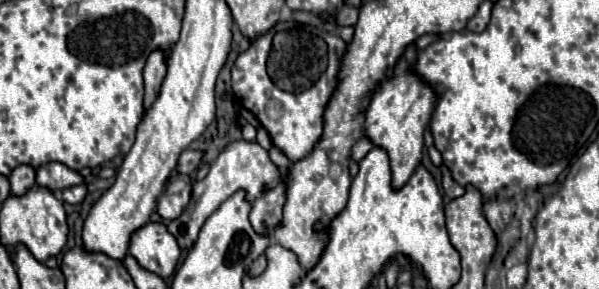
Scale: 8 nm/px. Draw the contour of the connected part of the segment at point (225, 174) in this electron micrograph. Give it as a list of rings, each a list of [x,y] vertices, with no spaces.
[[[245,140],[233,142],[211,164],[209,174],[203,180],[193,184],[193,194],[191,194],[189,206],[185,208],[185,212],[177,220],[171,220],[167,224],[167,230],[177,240],[181,250],[189,250],[195,244],[195,238],[199,236],[199,230],[201,230],[203,222],[231,194],[235,194],[237,190],[243,190],[247,202],[253,202],[257,196],[261,196],[261,188],[263,186],[275,186],[277,182],[279,182],[279,168],[269,160],[267,150],[263,150],[259,144],[251,144],[251,142],[245,142]]]

